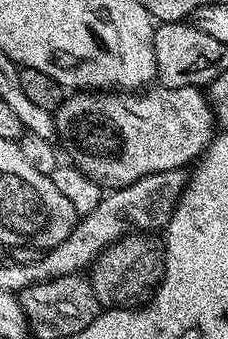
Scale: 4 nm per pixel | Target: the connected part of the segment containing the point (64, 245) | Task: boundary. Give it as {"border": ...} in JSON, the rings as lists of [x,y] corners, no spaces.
{"border":[[[184,169],[163,171],[142,177],[129,187],[117,187],[109,190],[101,198],[98,209],[94,209],[94,213],[79,216],[70,237],[66,241],[55,244],[54,249],[58,253],[60,263],[64,263],[62,273],[75,275],[91,268],[96,258],[111,243],[116,243],[125,235],[156,233],[156,230],[159,232],[161,229],[167,228],[174,209],[178,205],[181,195],[184,194],[184,188],[188,185],[189,178],[189,172]]]}

